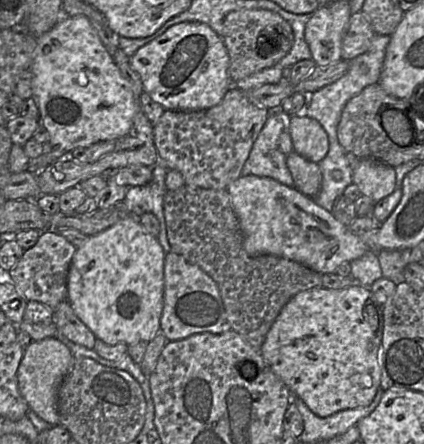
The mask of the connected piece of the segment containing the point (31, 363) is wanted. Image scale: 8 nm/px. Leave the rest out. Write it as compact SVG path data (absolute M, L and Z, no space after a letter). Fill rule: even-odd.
M59 336L48 337L28 345L17 370L19 392L29 409L53 426L59 424L58 389L72 358L73 354Z

